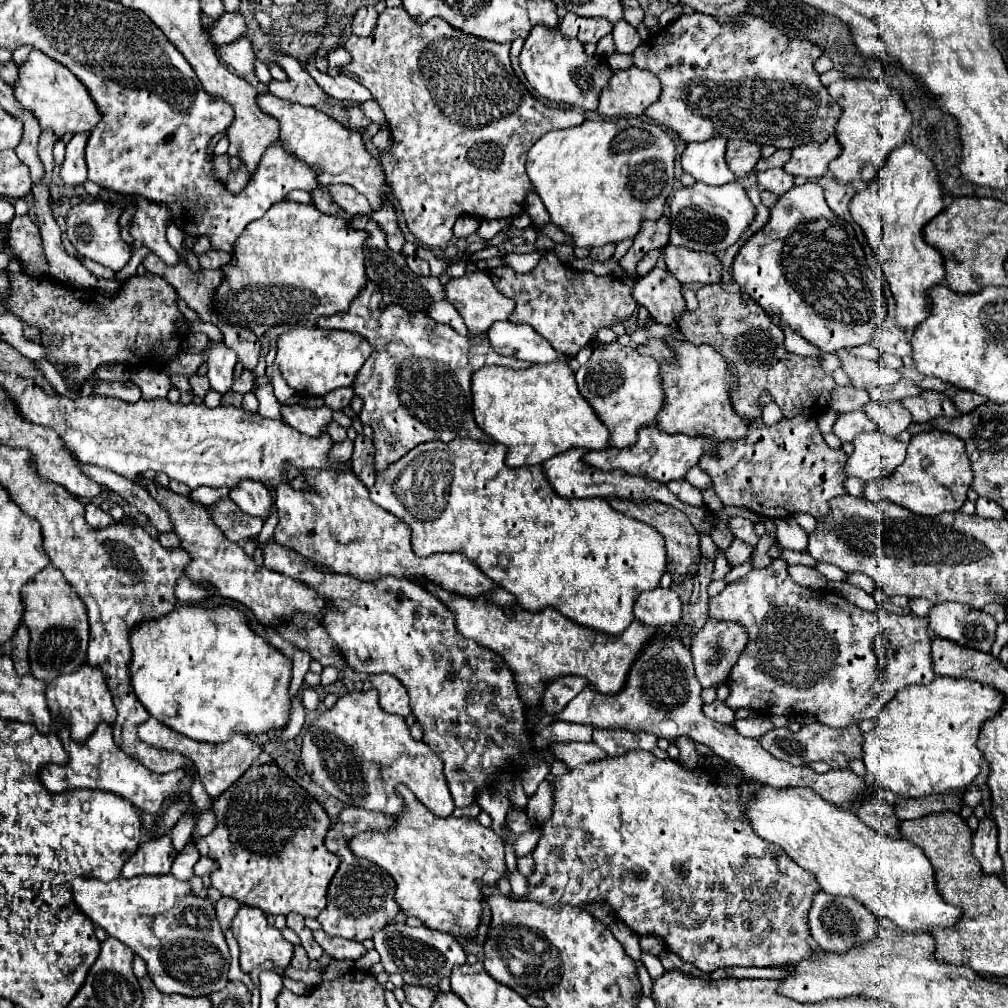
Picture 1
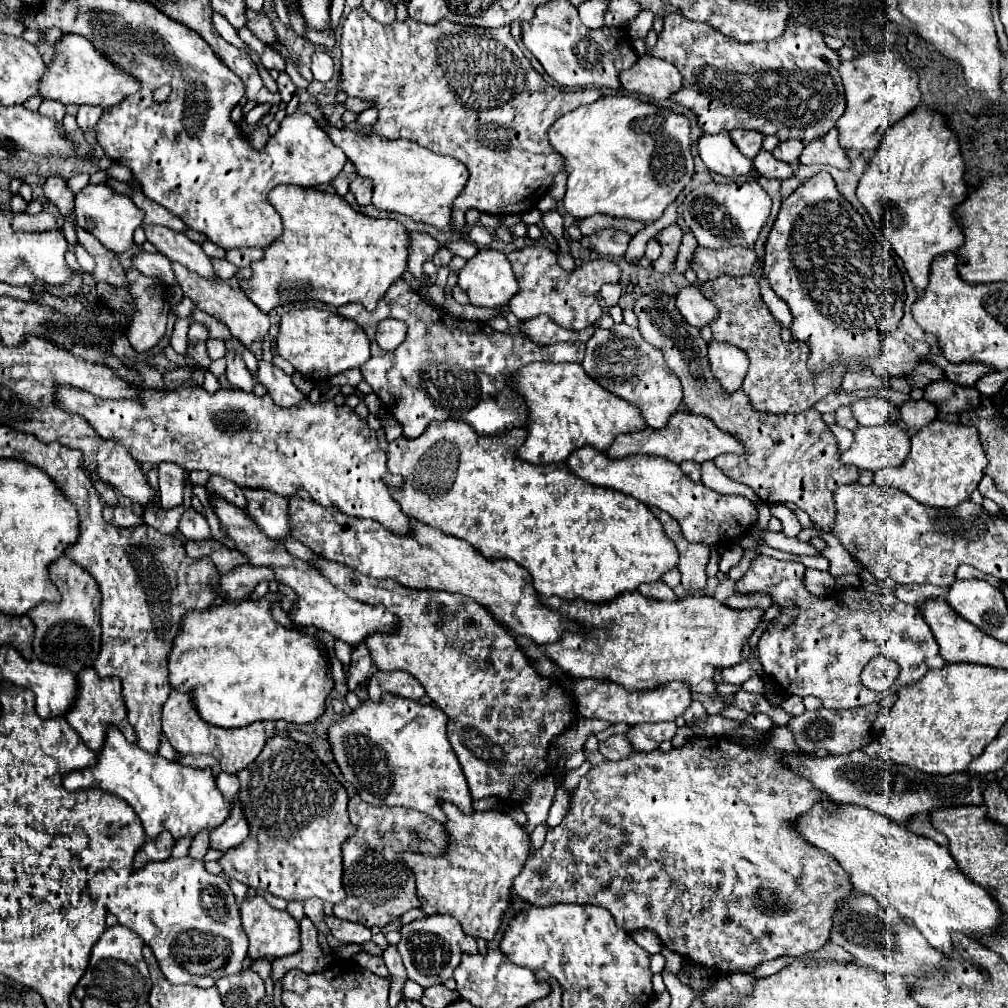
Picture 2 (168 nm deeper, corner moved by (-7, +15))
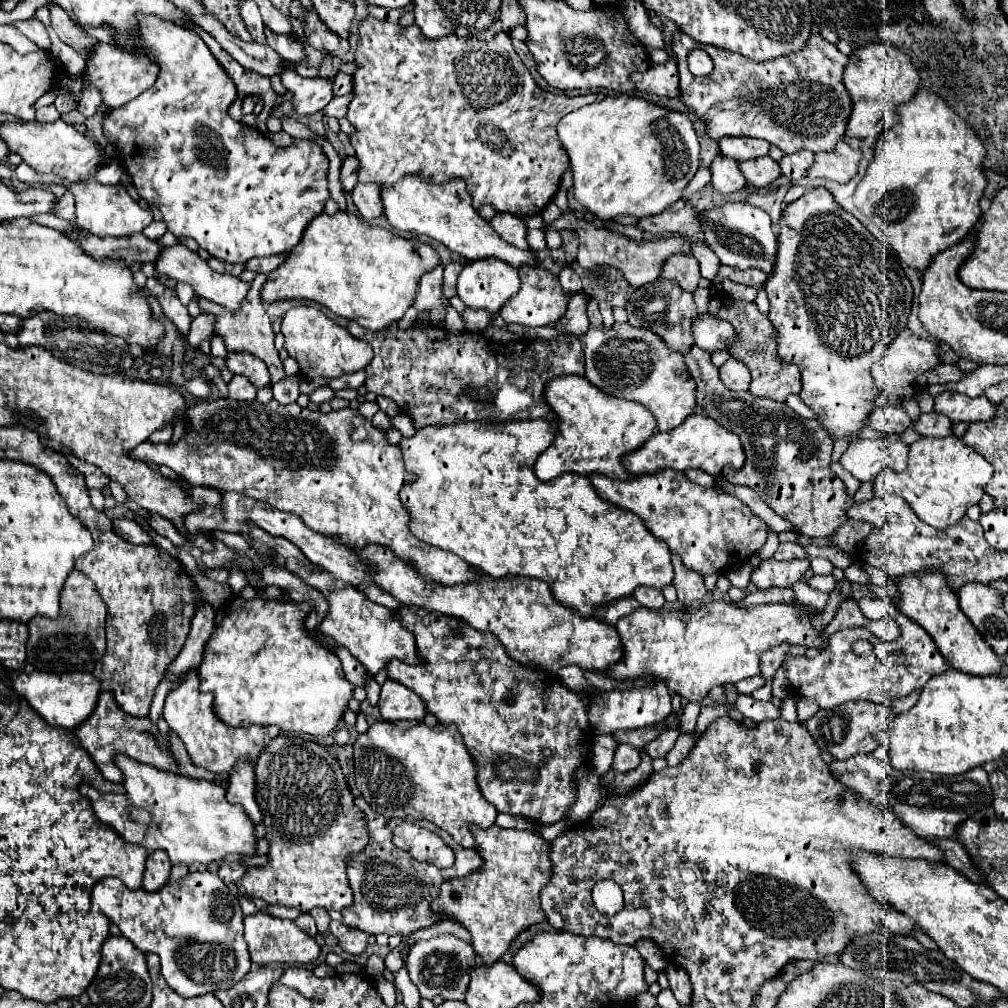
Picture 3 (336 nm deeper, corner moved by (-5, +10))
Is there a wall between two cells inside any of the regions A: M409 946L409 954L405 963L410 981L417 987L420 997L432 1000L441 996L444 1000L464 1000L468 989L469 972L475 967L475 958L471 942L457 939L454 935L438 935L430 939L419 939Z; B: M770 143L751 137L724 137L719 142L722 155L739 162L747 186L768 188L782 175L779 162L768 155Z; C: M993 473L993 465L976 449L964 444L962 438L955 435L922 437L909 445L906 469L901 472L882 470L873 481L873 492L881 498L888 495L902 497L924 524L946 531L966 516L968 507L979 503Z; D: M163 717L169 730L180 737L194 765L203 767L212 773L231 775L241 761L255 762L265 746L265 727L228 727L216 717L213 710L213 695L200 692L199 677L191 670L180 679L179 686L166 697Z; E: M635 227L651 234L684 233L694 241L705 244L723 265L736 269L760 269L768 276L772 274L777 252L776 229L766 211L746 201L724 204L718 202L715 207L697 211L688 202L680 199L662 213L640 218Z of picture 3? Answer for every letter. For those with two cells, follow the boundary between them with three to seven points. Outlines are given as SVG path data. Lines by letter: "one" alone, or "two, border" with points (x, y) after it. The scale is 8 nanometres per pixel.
A: one
B: two, border (767, 155), (764, 154), (739, 162)
C: one
D: one
E: two, border (698, 211), (696, 213), (697, 222), (705, 243)

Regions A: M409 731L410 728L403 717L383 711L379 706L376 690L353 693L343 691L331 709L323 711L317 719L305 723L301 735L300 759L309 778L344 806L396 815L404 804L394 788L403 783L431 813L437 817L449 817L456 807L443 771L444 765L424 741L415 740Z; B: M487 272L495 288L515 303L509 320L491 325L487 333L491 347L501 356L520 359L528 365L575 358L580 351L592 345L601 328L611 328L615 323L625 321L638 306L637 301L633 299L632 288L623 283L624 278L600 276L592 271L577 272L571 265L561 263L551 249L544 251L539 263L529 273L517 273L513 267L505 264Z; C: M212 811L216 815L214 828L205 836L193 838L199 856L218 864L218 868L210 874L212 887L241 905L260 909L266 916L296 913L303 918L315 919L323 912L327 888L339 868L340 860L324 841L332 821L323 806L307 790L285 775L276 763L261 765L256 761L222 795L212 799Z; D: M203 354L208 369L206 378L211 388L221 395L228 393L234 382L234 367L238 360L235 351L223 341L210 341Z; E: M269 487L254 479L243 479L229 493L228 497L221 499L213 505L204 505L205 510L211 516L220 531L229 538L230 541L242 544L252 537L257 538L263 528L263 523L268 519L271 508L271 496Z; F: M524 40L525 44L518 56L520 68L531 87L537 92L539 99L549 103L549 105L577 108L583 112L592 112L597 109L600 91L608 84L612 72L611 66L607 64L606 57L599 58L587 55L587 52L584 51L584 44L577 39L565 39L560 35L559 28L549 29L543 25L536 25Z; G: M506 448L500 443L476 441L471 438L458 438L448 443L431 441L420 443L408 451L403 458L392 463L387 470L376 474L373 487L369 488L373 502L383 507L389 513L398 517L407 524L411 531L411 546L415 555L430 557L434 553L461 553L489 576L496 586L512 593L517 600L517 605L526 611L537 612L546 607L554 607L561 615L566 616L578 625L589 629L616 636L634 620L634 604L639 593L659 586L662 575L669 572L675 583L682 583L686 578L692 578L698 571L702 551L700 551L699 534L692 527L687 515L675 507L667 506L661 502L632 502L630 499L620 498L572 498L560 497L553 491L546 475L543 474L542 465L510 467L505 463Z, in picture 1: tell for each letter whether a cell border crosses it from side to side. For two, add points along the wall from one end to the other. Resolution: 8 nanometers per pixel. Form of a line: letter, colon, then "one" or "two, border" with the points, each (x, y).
A: one
B: two, border (509, 320), (528, 324), (556, 350), (569, 358)
C: one
D: one
E: two, border (228, 497), (245, 513), (261, 517), (264, 520)
F: one
G: two, border (604, 500), (628, 516), (650, 525), (662, 537), (665, 549), (666, 571)

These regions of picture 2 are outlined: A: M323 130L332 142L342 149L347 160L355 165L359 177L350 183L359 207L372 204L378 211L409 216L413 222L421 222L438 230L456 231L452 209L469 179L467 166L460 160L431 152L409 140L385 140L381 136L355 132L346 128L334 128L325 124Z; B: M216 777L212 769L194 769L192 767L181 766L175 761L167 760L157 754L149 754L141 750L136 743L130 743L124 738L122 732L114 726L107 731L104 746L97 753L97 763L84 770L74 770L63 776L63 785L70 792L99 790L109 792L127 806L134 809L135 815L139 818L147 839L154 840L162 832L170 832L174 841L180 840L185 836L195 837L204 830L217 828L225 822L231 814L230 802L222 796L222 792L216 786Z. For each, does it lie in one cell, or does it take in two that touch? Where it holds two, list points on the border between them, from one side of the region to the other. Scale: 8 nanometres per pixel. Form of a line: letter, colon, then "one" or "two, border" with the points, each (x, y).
A: two, border (359, 177), (364, 176), (372, 185), (373, 197), (370, 200), (371, 202)
B: one

